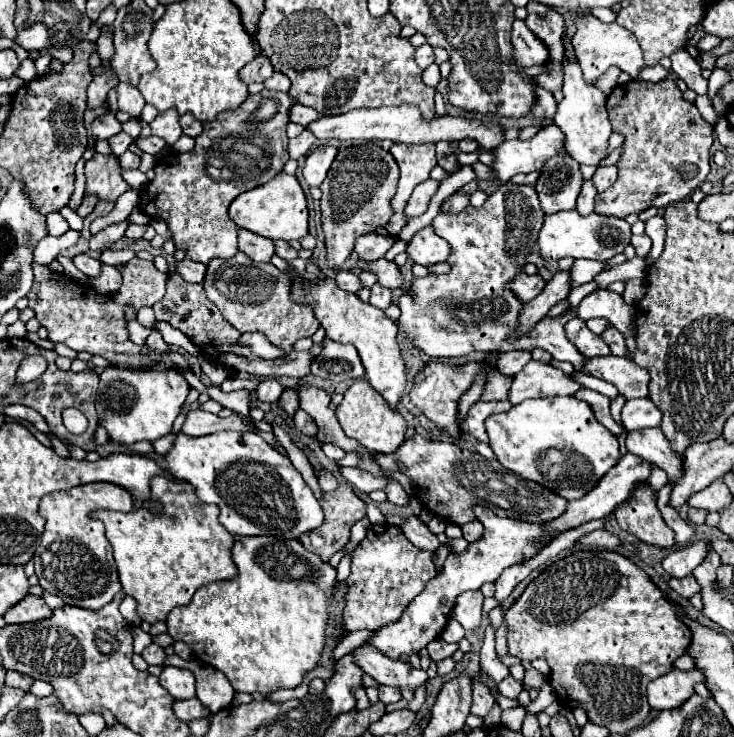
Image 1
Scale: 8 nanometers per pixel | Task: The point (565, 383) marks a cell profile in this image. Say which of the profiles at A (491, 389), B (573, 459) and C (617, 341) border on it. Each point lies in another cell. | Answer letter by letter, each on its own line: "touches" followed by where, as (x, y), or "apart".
A: touches (510, 388)
B: touches (543, 396)
C: apart

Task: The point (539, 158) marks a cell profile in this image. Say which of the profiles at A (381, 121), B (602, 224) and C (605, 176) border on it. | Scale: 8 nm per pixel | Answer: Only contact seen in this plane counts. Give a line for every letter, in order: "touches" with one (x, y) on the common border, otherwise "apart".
A: touches (498, 145)
B: apart
C: apart

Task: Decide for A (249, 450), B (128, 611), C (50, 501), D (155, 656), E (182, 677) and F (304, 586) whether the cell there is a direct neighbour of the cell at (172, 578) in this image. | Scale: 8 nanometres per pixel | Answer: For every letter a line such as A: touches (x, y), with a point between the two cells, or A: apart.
A: touches (204, 501)
B: touches (136, 604)
C: touches (108, 539)
D: apart
E: apart
F: touches (211, 582)

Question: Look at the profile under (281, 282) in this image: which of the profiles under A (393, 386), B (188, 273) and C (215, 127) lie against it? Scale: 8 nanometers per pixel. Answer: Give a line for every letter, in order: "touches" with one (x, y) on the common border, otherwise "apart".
A: touches (304, 301)
B: touches (204, 273)
C: touches (222, 257)

